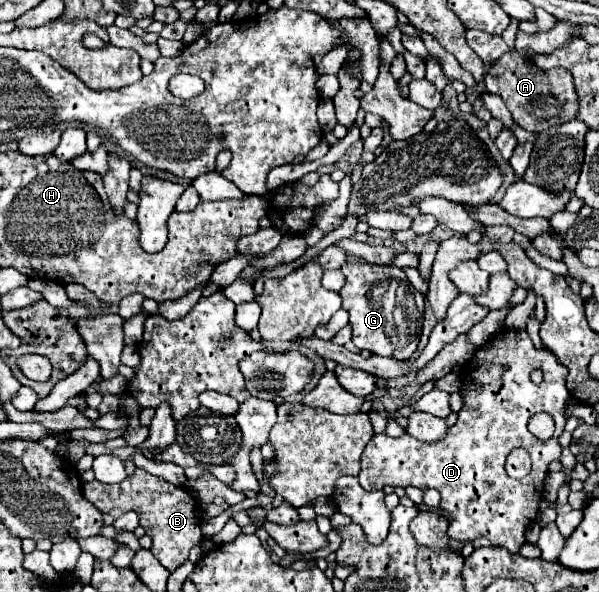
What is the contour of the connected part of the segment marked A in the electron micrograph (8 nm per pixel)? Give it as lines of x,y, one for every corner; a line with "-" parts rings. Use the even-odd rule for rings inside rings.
510,50
496,62
496,66
490,68
490,72
484,78
486,90
492,94
498,94
508,110
512,112
512,118
518,126
530,132
544,132
548,128
560,126
578,114
578,94
574,90
572,74
564,68
552,68
552,70
542,70
538,66
524,66
520,62
520,54

